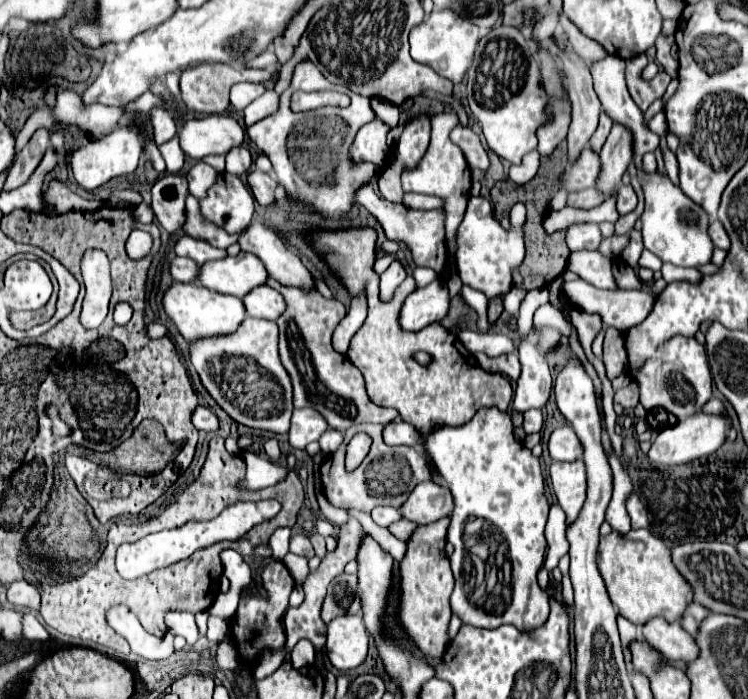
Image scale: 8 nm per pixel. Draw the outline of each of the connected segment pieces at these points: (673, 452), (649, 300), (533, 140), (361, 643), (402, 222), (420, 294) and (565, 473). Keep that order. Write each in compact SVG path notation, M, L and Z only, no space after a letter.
M696 413L692 417L682 419L678 425L664 429L658 433L658 437L652 441L652 449L648 451L650 461L662 463L662 465L684 465L690 463L698 457L706 457L714 451L718 451L732 427L730 415L706 415L706 413Z
M582 279L572 281L572 283L564 283L564 297L570 305L580 307L586 313L598 313L604 321L604 327L614 327L618 331L628 331L630 327L640 325L650 315L650 311L654 307L654 297L644 289L602 291L602 289L596 289L596 287L592 287L590 283L586 283Z
M536 59L528 61L526 85L520 91L520 95L516 95L516 97L512 97L512 101L508 101L508 105L504 105L500 109L484 109L476 101L470 101L468 105L470 105L474 117L478 119L480 127L484 131L488 147L494 153L498 153L498 157L510 161L512 165L520 165L522 157L536 149L536 145L538 145L538 137L536 137L538 127L548 125L552 121L552 117L548 113L548 95L544 91L542 73L540 73L540 65L538 65Z
M342 615L328 625L326 657L338 671L350 671L368 655L368 631L360 615Z
M368 181L366 185L362 185L356 191L356 203L364 205L380 221L380 225L384 227L384 233L390 241L404 241L410 247L412 259L414 259L416 265L430 267L436 273L444 271L444 265L446 265L446 237L444 237L444 229L442 229L442 209L414 211L414 209L408 209L406 205L390 203L390 201L382 199L380 195L374 193L372 181Z
M434 279L430 285L416 289L402 307L400 325L408 331L420 331L430 323L442 321L450 309L450 291L444 279Z
M582 459L572 463L552 463L550 481L560 507L566 513L566 525L572 525L586 501L586 465Z

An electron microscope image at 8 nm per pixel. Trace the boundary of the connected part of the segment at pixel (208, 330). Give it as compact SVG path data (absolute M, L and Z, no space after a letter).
M176 281L170 285L170 289L164 295L164 311L174 321L182 337L190 343L206 337L232 335L248 317L242 299L224 293L214 293L198 283L176 283Z

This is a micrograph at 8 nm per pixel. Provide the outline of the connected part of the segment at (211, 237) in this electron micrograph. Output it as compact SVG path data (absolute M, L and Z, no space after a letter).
M188 197L188 221L184 227L184 233L196 239L204 239L214 247L220 249L228 249L230 245L234 245L238 241L238 235L224 235L224 231L218 231L218 227L214 227L212 223L206 223L202 219L202 215L198 213L198 199L196 197Z

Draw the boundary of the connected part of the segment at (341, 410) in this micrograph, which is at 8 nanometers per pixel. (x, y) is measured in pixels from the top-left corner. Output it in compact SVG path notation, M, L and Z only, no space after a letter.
M270 279L270 287L280 289L288 303L286 313L282 315L282 319L278 319L278 327L280 327L280 357L282 357L286 371L290 373L292 385L294 385L294 407L296 409L302 409L302 407L316 409L328 421L328 425L338 431L346 431L348 427L358 425L358 423L390 423L390 421L394 421L398 417L398 411L374 405L364 391L362 373L350 363L350 359L346 359L346 355L338 353L332 347L332 333L338 327L338 323L344 319L346 307L336 299L324 299L318 291L304 293L294 287L282 287L274 279Z

